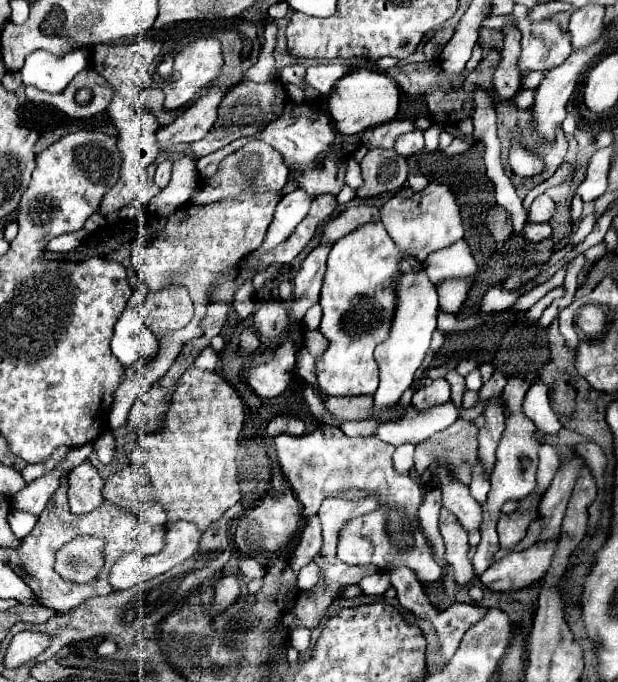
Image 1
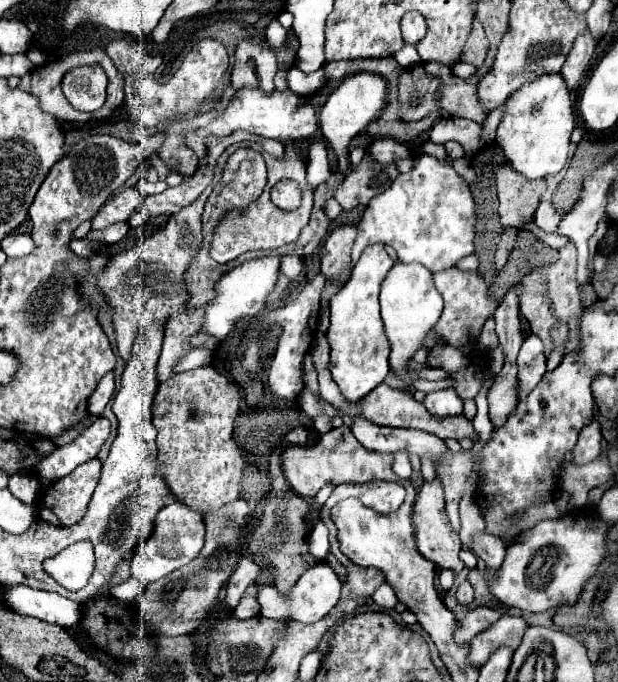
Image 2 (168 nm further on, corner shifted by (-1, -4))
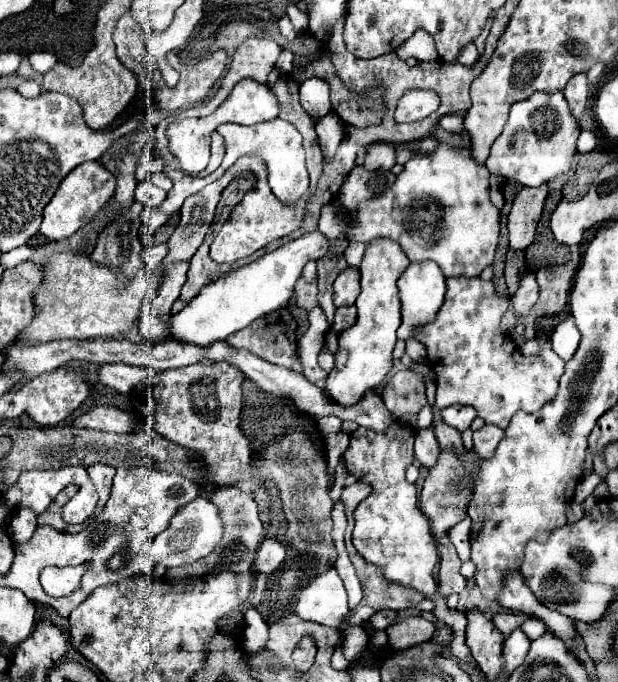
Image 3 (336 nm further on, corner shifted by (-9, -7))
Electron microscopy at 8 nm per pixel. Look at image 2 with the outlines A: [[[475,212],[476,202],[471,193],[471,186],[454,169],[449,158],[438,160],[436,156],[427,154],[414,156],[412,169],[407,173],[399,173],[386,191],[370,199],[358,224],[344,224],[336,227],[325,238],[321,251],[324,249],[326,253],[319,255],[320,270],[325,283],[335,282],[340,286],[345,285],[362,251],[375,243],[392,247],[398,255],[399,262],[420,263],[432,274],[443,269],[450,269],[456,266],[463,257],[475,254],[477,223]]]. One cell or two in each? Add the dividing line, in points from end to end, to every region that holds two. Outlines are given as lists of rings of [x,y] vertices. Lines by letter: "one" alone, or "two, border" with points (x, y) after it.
A: two, border (357, 224), (356, 234), (349, 253), (349, 267), (351, 270)

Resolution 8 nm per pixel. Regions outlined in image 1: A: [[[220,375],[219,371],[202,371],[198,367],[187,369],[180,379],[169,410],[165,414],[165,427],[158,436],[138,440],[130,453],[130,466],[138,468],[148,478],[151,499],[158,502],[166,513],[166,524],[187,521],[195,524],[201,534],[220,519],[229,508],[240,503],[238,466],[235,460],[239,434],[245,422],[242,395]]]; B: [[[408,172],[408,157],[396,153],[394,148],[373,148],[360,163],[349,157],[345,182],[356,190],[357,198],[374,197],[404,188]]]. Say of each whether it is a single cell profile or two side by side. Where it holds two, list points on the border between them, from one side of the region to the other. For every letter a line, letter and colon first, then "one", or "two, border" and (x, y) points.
A: one
B: two, border (360, 163), (359, 168), (363, 183), (356, 190)

